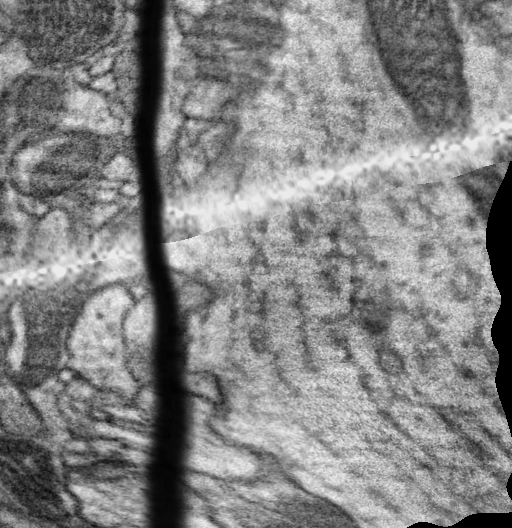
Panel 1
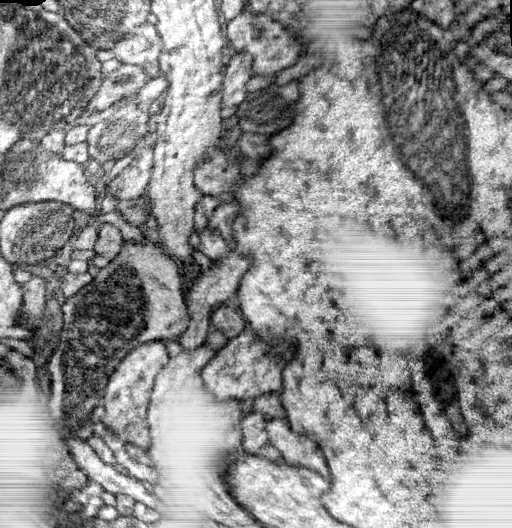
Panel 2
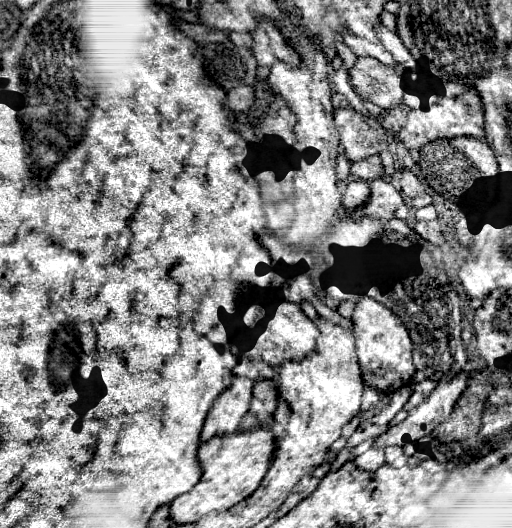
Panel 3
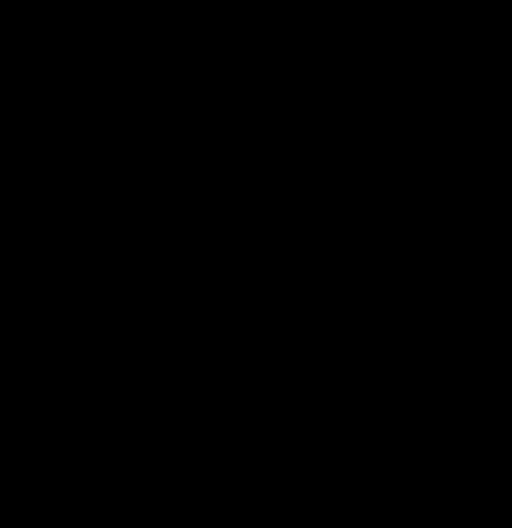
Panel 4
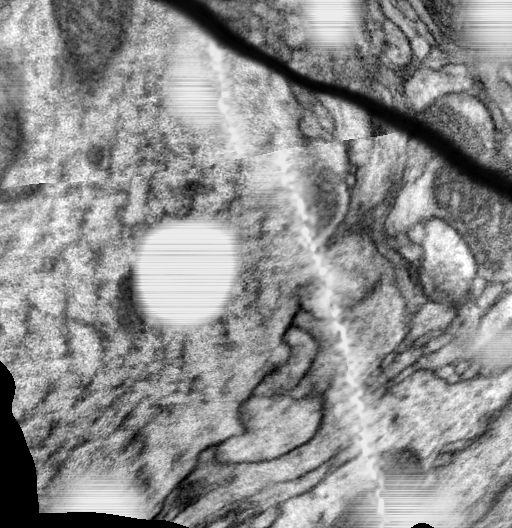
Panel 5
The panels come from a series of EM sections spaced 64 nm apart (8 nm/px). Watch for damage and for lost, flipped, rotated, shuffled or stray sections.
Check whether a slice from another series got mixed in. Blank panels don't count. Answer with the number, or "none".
none

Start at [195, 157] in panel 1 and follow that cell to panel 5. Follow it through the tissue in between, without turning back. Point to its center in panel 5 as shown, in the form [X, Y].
[361, 148]

